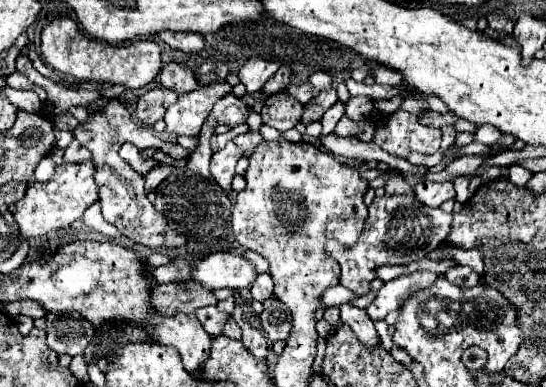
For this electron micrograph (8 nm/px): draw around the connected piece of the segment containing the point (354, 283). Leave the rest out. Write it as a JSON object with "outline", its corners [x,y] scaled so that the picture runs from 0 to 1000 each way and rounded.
{"outline":[[[712,455],[705,475],[705,506],[687,512],[676,532],[676,558],[668,574],[668,589],[650,625],[650,636],[632,643],[615,620],[603,620],[595,633],[599,656],[617,667],[625,687],[625,734],[658,765],[668,765],[676,755],[676,729],[687,718],[683,698],[690,687],[705,682],[749,682],[756,672],[771,672],[793,646],[793,636],[804,636],[819,605],[826,599],[826,553],[811,543],[793,543],[771,527],[756,486],[745,475],[734,455]]]}

